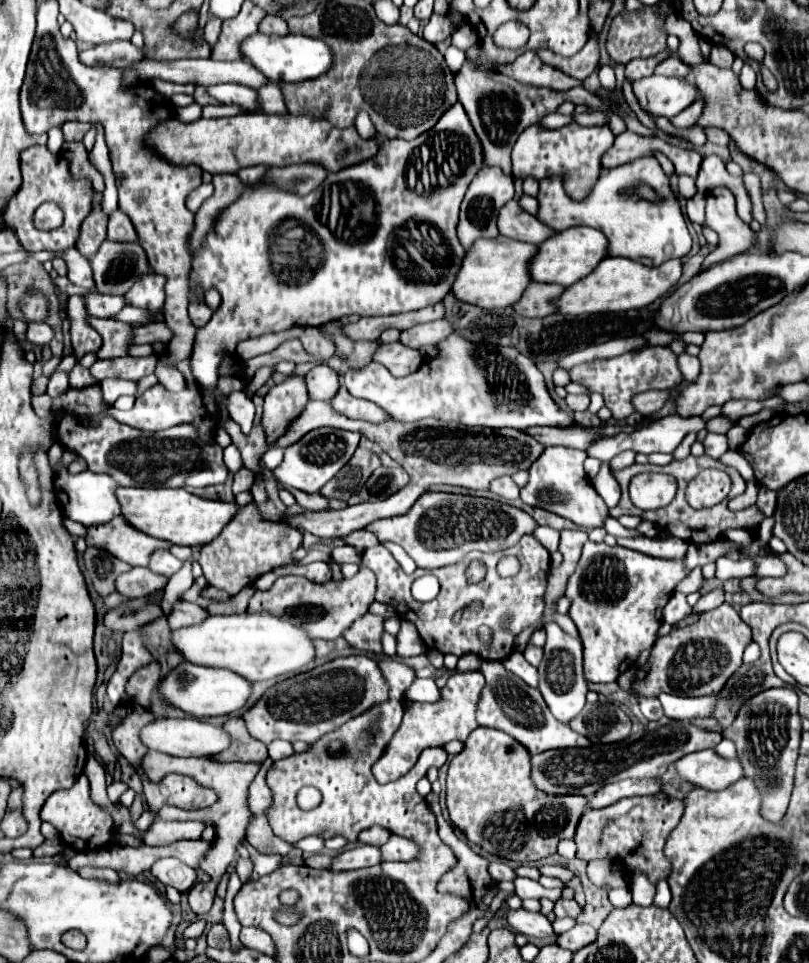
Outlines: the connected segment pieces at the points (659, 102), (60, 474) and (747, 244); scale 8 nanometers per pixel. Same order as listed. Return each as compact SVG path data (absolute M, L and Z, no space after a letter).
M650 75L632 83L640 107L652 117L672 117L692 105L698 89L688 79Z
M58 459L58 463L54 465L54 493L62 497L60 507L64 511L64 517L78 521L82 525L96 525L96 523L106 523L114 517L120 515L120 503L116 499L116 481L108 475L100 475L100 473L92 473L92 471L82 471L82 473L68 473L68 469L64 467L64 461Z
M716 187L706 193L706 201L706 225L720 233L720 243L706 257L702 269L724 261L728 255L722 255L722 251L730 251L730 257L750 251L758 239L758 233L738 217L730 189Z

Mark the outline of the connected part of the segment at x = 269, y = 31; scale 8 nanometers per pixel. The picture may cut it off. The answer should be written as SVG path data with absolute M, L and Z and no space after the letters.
M266 15L266 19L260 21L260 27L258 27L260 33L266 33L266 35L288 35L288 25L284 19L276 17L276 15Z

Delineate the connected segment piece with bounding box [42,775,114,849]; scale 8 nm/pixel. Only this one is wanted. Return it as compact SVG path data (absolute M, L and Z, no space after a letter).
M80 775L78 781L74 783L74 787L54 791L54 793L46 799L46 803L44 803L44 807L42 807L42 821L52 823L52 825L58 829L62 841L64 841L66 845L70 845L70 847L76 847L76 849L78 849L78 839L84 841L84 845L86 845L86 843L92 841L96 835L104 833L104 837L106 837L108 831L110 831L110 833L114 831L114 823L112 823L110 813L108 813L106 809L102 809L100 805L96 805L96 803L92 801L92 797L90 797L90 783L88 783L88 777L86 777L86 775Z

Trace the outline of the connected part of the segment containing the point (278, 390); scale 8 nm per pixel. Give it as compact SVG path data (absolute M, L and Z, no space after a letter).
M288 377L280 385L274 385L264 399L264 417L262 427L266 431L268 443L276 443L284 431L288 431L288 423L304 411L308 403L308 391L304 385L304 377Z

